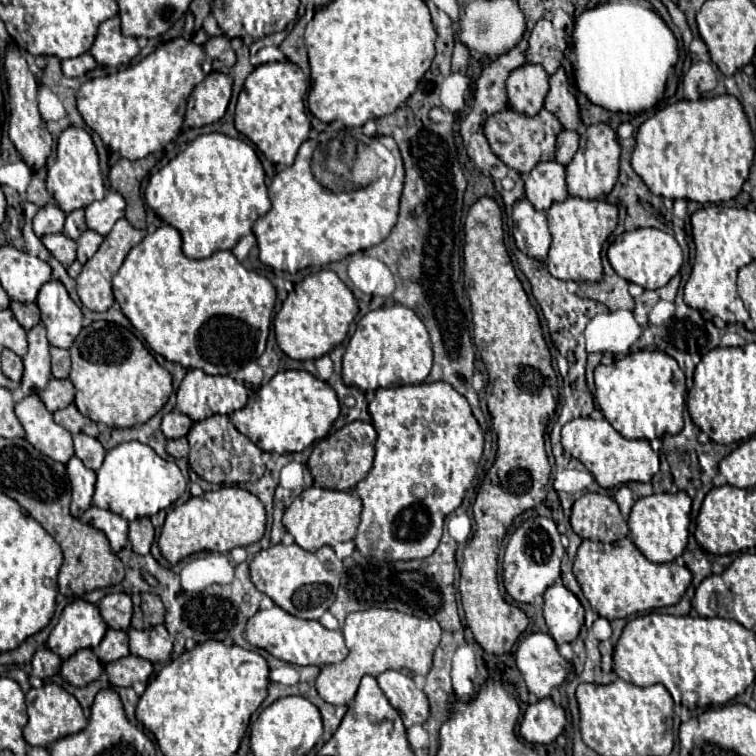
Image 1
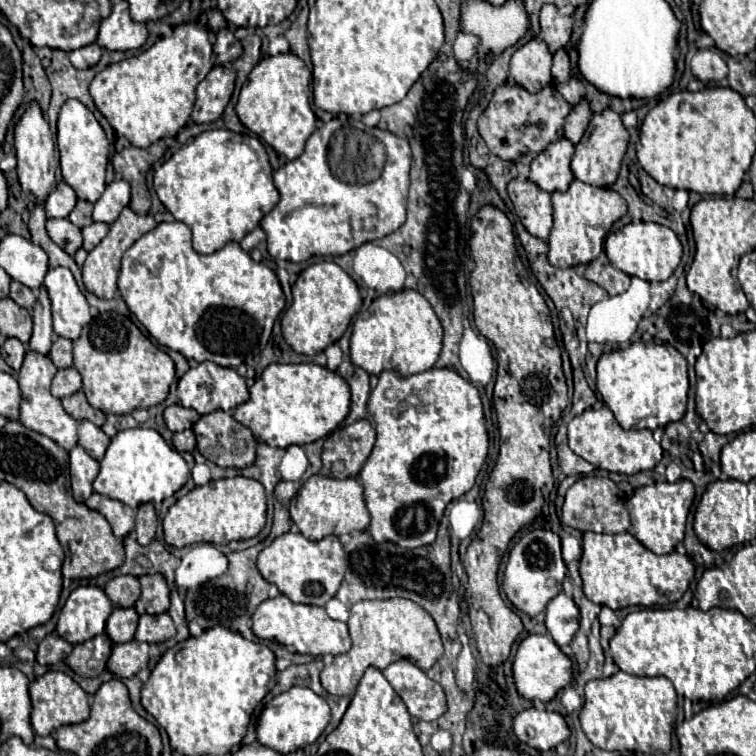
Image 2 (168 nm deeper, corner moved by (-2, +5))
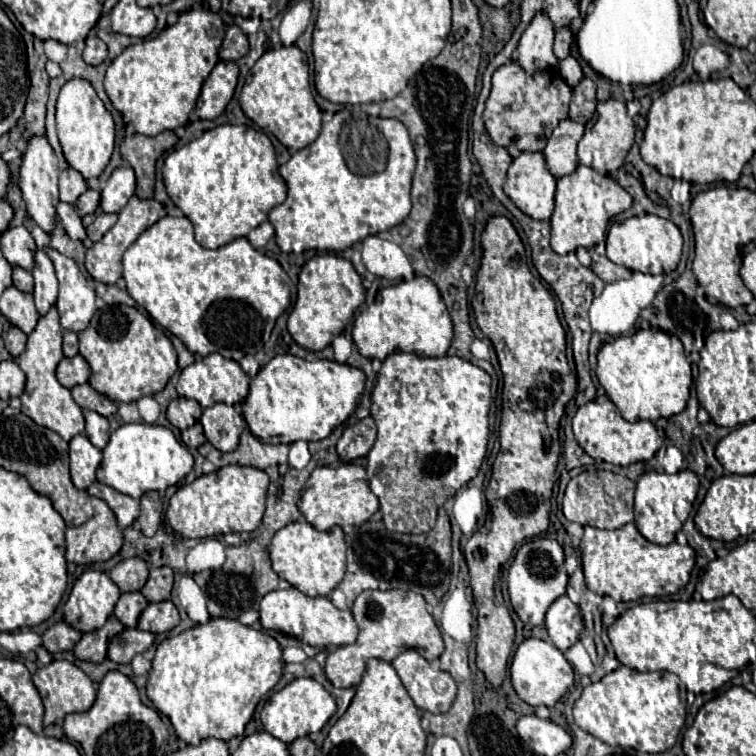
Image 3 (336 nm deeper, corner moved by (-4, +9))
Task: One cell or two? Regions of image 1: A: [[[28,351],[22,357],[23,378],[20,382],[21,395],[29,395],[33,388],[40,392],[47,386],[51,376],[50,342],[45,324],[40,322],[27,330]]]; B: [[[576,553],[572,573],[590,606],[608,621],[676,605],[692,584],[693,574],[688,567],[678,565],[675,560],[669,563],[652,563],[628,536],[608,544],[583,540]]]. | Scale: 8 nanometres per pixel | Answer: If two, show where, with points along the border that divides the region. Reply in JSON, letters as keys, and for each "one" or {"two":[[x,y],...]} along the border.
{"A":"one","B":"one"}

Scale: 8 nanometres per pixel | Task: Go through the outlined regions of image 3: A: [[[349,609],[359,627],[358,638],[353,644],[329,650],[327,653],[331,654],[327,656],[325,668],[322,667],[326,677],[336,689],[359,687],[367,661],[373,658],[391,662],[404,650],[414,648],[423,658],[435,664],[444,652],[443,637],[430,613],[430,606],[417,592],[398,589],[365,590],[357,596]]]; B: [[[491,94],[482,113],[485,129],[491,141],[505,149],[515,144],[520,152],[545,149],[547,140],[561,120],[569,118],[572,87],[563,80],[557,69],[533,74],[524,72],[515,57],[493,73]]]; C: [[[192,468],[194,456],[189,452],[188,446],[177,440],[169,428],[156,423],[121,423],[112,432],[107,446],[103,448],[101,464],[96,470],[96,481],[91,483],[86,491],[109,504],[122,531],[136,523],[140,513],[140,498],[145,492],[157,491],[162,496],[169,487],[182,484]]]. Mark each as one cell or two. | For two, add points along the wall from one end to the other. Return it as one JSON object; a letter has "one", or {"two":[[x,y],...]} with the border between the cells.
{"A":"one","B":"one","C":{"two":[[96,481],[106,483],[118,491],[139,499]]}}

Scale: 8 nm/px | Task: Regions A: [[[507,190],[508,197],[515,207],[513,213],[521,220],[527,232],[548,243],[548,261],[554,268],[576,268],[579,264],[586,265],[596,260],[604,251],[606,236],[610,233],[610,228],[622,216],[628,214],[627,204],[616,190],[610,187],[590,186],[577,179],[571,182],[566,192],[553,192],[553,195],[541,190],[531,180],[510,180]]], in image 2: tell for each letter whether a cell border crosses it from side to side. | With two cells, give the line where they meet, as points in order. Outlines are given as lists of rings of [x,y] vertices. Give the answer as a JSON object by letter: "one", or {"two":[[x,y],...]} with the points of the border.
{"A":{"two":[[552,195],[552,225],[547,241]]}}

